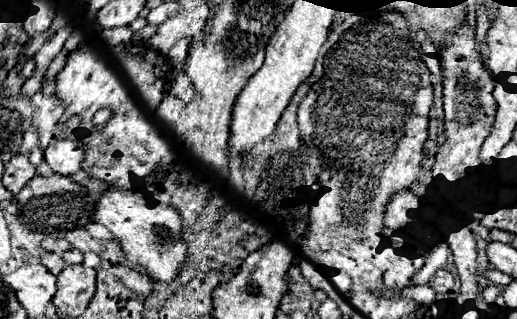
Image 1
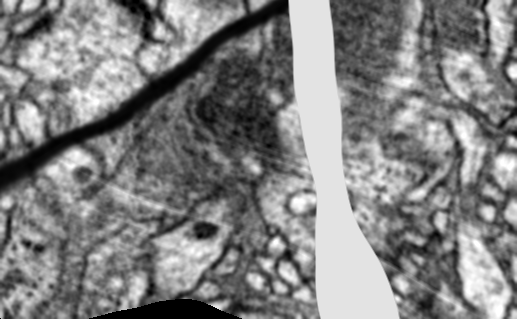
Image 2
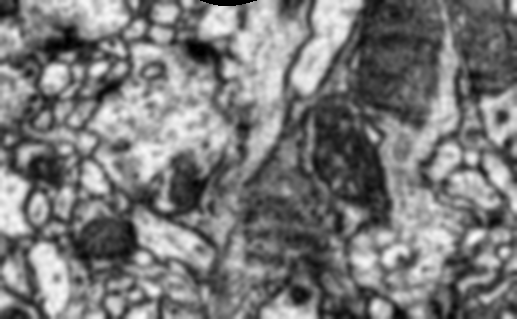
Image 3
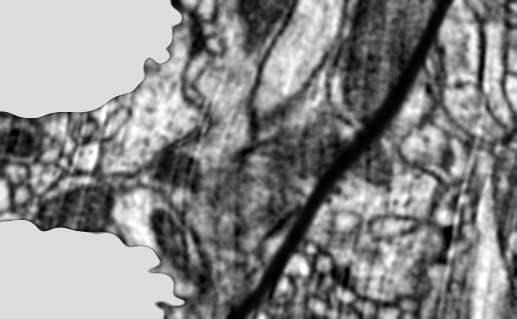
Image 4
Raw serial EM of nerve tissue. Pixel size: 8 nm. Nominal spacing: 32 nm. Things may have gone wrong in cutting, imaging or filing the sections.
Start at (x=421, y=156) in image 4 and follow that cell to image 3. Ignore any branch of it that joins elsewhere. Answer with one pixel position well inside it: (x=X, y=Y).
(x=450, y=157)

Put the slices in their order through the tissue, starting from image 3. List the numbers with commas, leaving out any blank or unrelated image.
3, 2, 1, 4

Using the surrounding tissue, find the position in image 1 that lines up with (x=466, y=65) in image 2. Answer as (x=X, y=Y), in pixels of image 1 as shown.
(x=463, y=152)

